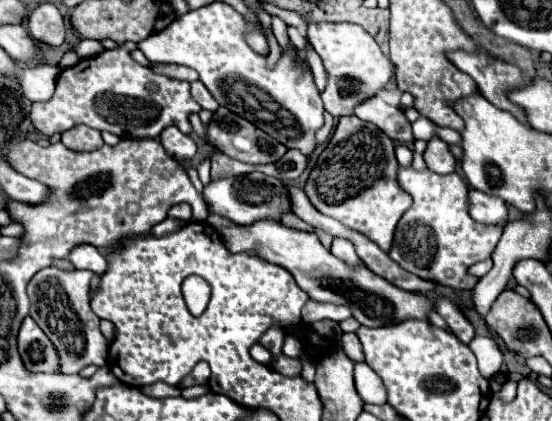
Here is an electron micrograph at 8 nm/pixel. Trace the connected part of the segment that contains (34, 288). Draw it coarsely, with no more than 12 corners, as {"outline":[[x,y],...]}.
{"outline":[[40,269],[30,317],[60,373],[106,365],[110,341],[90,309],[92,271]]}

